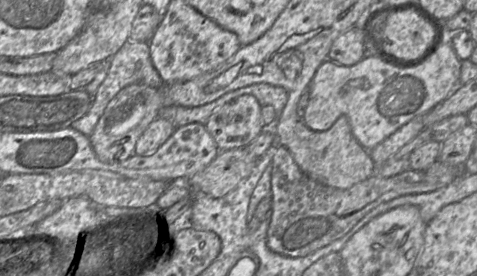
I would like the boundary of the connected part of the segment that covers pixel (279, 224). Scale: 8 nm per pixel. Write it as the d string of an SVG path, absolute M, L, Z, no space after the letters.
M277 146L272 157L272 212L267 229L268 248L282 256L303 257L332 243L350 231L369 211L395 198L433 192L451 184L453 175L428 175L408 169L384 178L377 174L348 189L325 186L308 177L284 146Z

